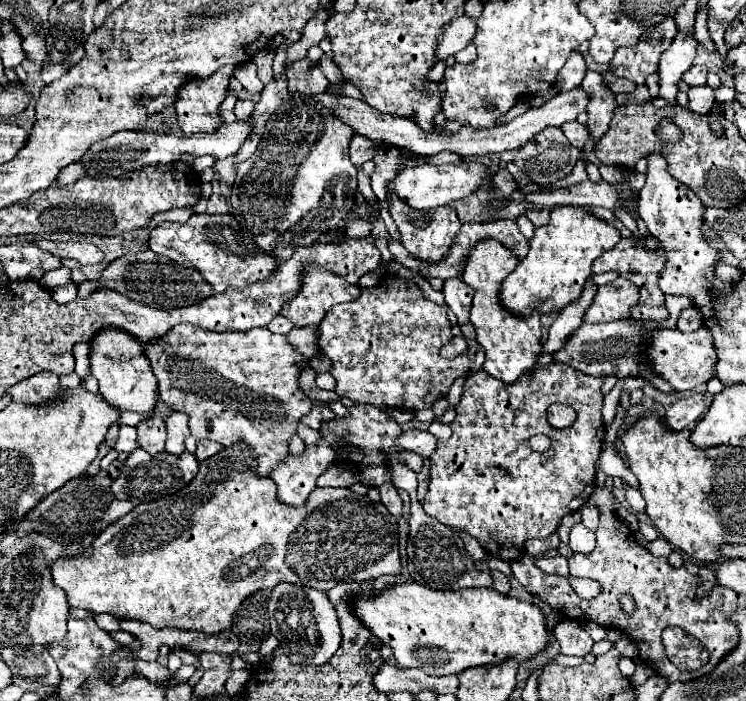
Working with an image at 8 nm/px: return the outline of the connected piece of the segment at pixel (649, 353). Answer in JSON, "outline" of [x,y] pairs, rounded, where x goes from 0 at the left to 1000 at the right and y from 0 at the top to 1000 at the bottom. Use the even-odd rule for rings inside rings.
{"outline":[[[944,462],[936,471],[922,474],[922,476],[912,474],[909,468],[903,468],[903,471],[898,471],[898,468],[877,468],[866,479],[861,519],[866,522],[866,528],[871,528],[874,534],[893,542],[906,559],[938,553],[954,536],[960,536],[960,528],[957,528],[957,522],[960,522],[960,499],[957,499],[957,488],[954,488],[954,474]]]}

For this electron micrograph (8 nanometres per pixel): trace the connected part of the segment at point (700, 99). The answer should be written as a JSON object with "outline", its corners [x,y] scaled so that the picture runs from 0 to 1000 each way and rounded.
{"outline":[[[952,123],[941,126],[925,126],[922,131],[922,157],[936,160],[936,163],[949,163],[949,151],[957,146],[957,128]]]}

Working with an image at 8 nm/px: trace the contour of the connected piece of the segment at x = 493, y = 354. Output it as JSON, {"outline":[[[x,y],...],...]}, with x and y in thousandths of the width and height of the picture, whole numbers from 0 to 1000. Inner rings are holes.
{"outline":[[[651,340],[633,351],[630,362],[625,365],[625,379],[619,391],[619,399],[638,414],[630,454],[638,468],[638,485],[651,502],[649,528],[657,536],[670,539],[673,545],[689,545],[694,536],[700,536],[700,531],[713,528],[718,522],[721,505],[727,502],[724,448],[713,445],[710,454],[694,451],[678,442],[676,434],[670,431],[670,408],[676,397],[694,379],[694,374],[697,368],[684,354],[678,354],[662,340]]]}

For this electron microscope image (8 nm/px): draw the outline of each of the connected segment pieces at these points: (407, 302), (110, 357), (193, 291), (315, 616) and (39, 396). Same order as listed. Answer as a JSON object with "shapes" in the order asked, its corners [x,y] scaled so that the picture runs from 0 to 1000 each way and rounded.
{"shapes":[[[[515,394],[504,408],[483,411],[483,422],[477,428],[453,434],[442,442],[442,448],[437,448],[426,476],[432,505],[445,514],[442,534],[450,539],[450,562],[480,576],[528,579],[536,585],[576,582],[587,568],[601,562],[601,553],[611,536],[622,536],[630,528],[630,514],[625,505],[609,514],[590,508],[590,496],[609,482],[601,448],[595,437],[571,428],[560,405],[547,397]]],[[[153,465],[134,468],[121,485],[121,528],[123,536],[131,539],[134,562],[145,576],[155,579],[158,585],[188,588],[196,596],[204,591],[209,576],[212,545],[204,534],[201,514],[193,505],[193,494],[177,476]]],[[[204,357],[185,359],[185,362],[166,362],[166,365],[155,368],[153,374],[147,374],[142,379],[142,385],[137,388],[131,402],[110,402],[105,422],[115,422],[115,419],[126,417],[131,408],[155,414],[174,428],[182,428],[182,431],[190,431],[193,437],[214,439],[214,442],[233,442],[233,439],[244,439],[244,437],[257,437],[260,431],[268,431],[271,425],[287,419],[284,408],[263,385],[255,385],[249,379],[239,379],[236,374],[228,374],[225,368],[206,362]]],[[[378,830],[365,842],[365,850],[359,856],[359,876],[362,876],[362,902],[367,904],[367,910],[373,910],[378,930],[394,947],[434,950],[456,924],[458,907],[453,879],[434,845]]],[[[67,531],[46,534],[11,556],[19,573],[35,573],[35,576],[56,576],[62,571],[70,571],[78,559],[80,559],[78,536]]]]}

